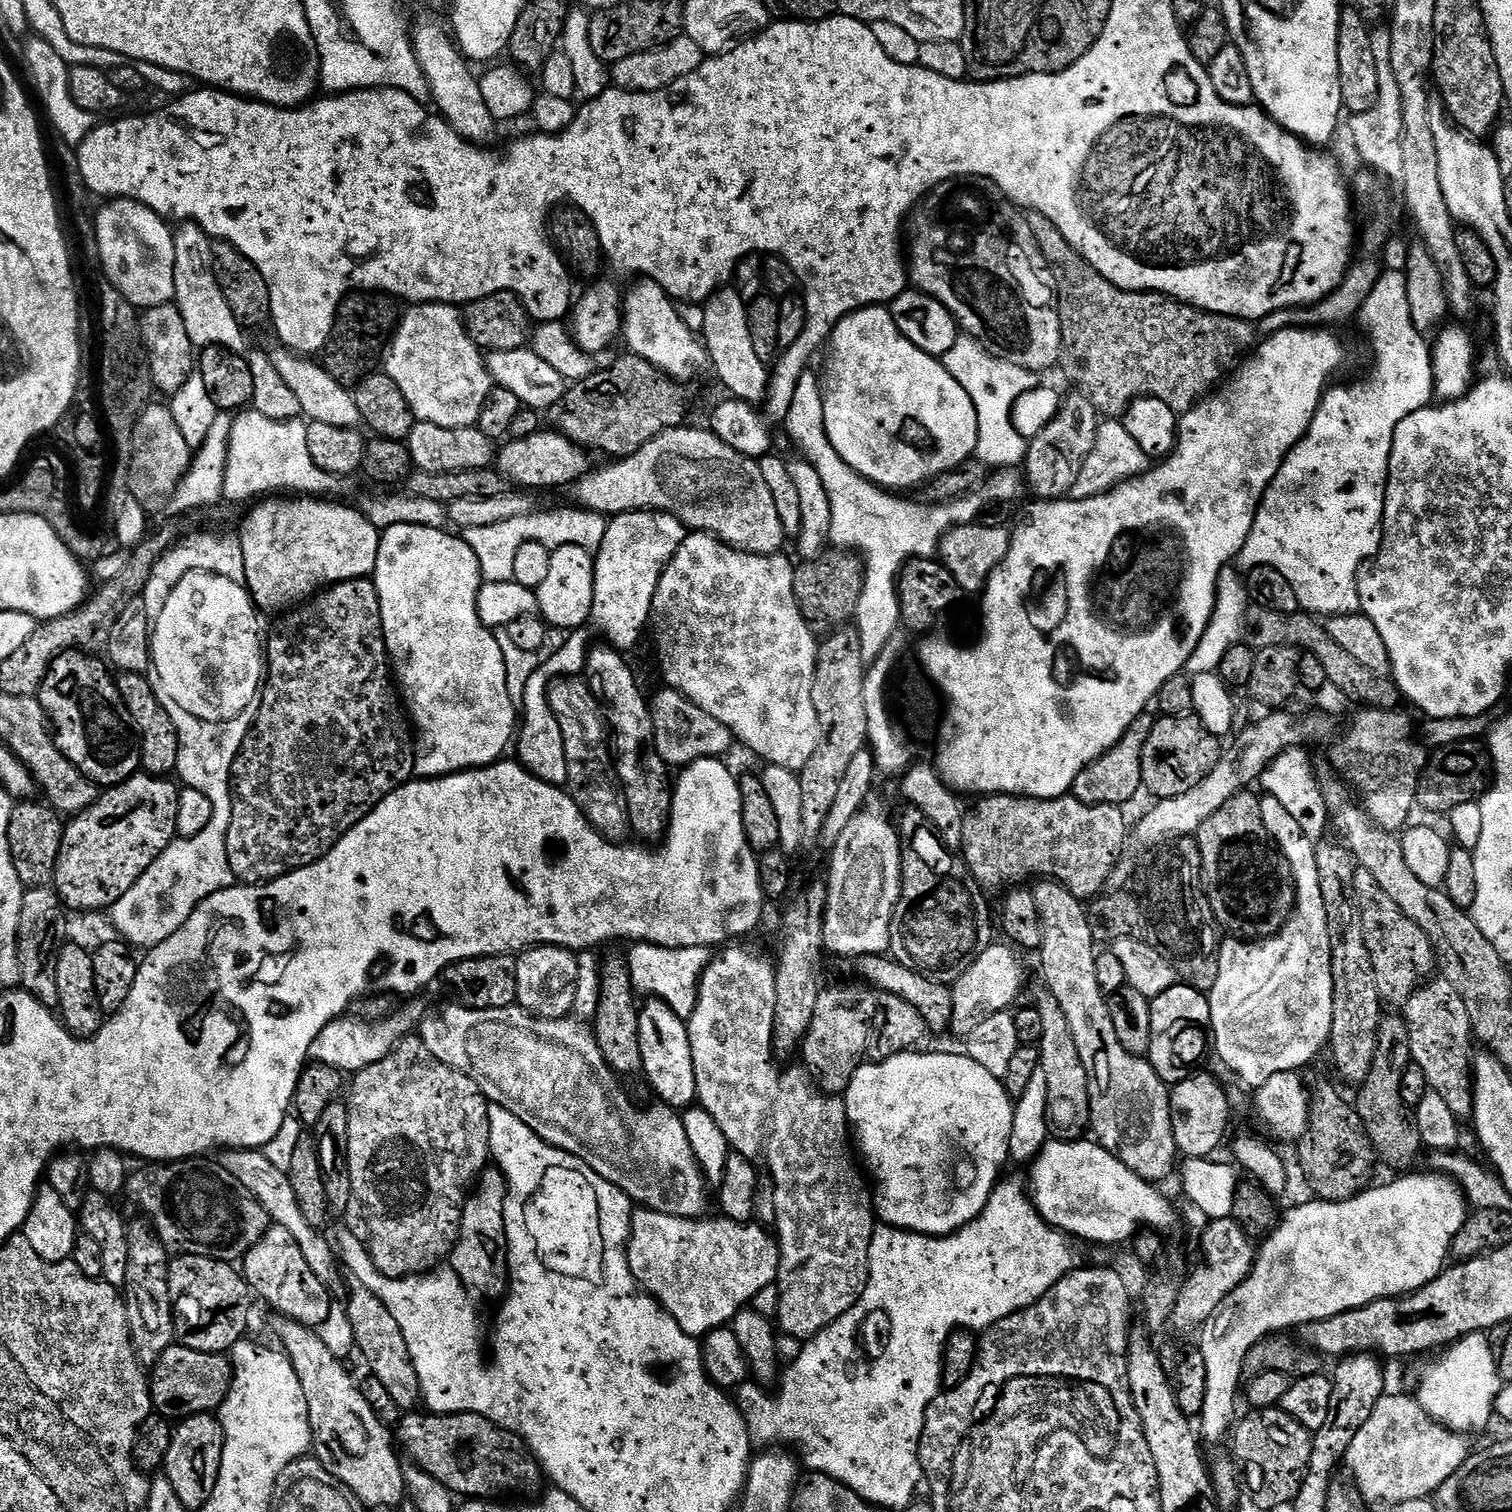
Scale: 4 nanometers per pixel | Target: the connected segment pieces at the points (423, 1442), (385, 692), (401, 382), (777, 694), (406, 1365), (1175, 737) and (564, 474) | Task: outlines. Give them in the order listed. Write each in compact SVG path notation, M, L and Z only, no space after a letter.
M412 1410L401 1415L404 1417L400 1420L400 1429L394 1432L395 1439L401 1449L403 1449L402 1447L408 1448L408 1456L412 1459L409 1461L415 1467L422 1469L426 1474L430 1474L430 1478L442 1482L442 1486L446 1486L449 1492L457 1497L500 1498L503 1497L500 1496L503 1492L524 1492L542 1480L539 1460L529 1453L524 1441L516 1433L499 1428L494 1422L490 1422L473 1412L459 1412L445 1416L435 1414L419 1416L418 1413L419 1411Z
M368 578L342 581L333 587L324 588L322 594L317 595L312 603L284 614L289 616L282 617L272 633L269 636L267 634L266 687L262 692L262 704L264 700L268 708L262 709L258 714L255 713L252 729L244 737L239 754L232 760L232 821L226 838L226 854L233 877L244 886L266 884L270 880L277 880L279 876L285 876L288 872L296 872L300 868L310 866L316 860L321 860L355 824L362 822L362 818L373 812L391 792L409 783L416 771L414 736L410 731L401 697L390 675L388 648L384 644L380 599L376 593L375 583Z
M452 302L413 303L409 308L412 309L405 316L403 313L399 317L396 331L390 337L386 355L382 360L383 371L387 372L390 378L394 378L394 382L398 382L398 390L402 390L412 415L419 423L443 428L477 427L482 406L492 393L494 383L485 364L485 353L470 338L461 309Z
M692 532L684 539L678 554L674 554L674 558L668 563L658 582L658 590L654 594L654 602L652 603L650 640L652 636L652 644L656 647L656 656L661 660L660 672L664 675L665 680L663 683L667 687L687 696L694 706L700 707L711 717L716 718L718 722L724 723L739 743L741 740L754 755L764 759L765 765L777 764L799 774L806 766L806 762L810 762L810 758L814 758L815 752L820 748L820 742L824 738L824 727L820 725L820 715L814 706L818 637L816 638L815 634L812 633L813 625L805 620L795 598L795 572L793 562L788 561L784 554L774 556L749 554L749 552L743 552L728 544L723 544L721 540L706 532Z
M359 1286L353 1287L353 1289L348 1296L348 1324L352 1327L352 1336L356 1339L356 1344L360 1347L365 1362L368 1363L367 1371L375 1375L383 1386L386 1386L396 1408L404 1408L400 1410L415 1409L421 1399L420 1383L418 1374L412 1365L410 1352L406 1350L406 1338L402 1338L402 1330L398 1330L398 1322L394 1322L394 1314L390 1314L390 1310L386 1310L386 1306L370 1290Z
M1196 715L1160 716L1155 721L1146 740L1141 756L1141 782L1143 791L1156 800L1174 798L1194 790L1210 770L1220 761L1222 755L1221 737L1210 734Z
M541 430L525 440L509 439L504 446L505 448L501 452L499 449L495 457L495 467L509 485L519 486L524 490L560 488L563 484L572 486L590 471L589 453L555 430Z

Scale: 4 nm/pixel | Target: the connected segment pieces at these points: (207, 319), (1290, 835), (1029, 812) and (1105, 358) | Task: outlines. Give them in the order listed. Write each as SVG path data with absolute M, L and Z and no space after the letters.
M191 222L181 223L175 229L174 235L174 303L176 310L182 314L182 322L186 322L186 334L190 334L193 349L229 348L231 352L240 352L246 332L237 322L236 315L230 310L218 286L218 278L214 274L212 237Z
M1265 795L1260 805L1262 822L1268 835L1290 866L1290 874L1296 887L1296 906L1287 922L1272 936L1265 936L1255 942L1245 942L1240 938L1228 938L1225 944L1223 941L1218 948L1218 982L1214 982L1211 992L1207 993L1212 1023L1210 1040L1214 1045L1214 1052L1252 1090L1263 1086L1274 1074L1303 1070L1323 1048L1325 1051L1332 1038L1334 1018L1330 930L1326 918L1326 902L1322 898L1322 882L1318 882L1316 844L1306 838L1306 834L1302 834L1302 826L1298 826L1298 822L1290 818L1286 806L1282 806L1278 798Z
M988 794L977 800L980 801L977 802L976 809L963 817L961 845L964 860L968 863L973 878L981 884L977 884L981 889L1020 886L1025 883L1023 880L1036 876L1035 878L1047 878L1064 885L1082 901L1087 901L1088 896L1099 897L1105 891L1112 872L1121 859L1120 851L1124 848L1124 840L1126 844L1126 837L1130 832L1130 824L1124 821L1123 807L1084 805L1071 794L1053 800Z
M1033 211L1027 213L1027 218L1030 230L1034 234L1034 242L1038 242L1038 246L1042 250L1049 268L1052 270L1056 298L1060 309L1060 333L1062 334L1059 367L1061 369L1064 368L1065 374L1080 387L1077 389L1086 398L1090 398L1090 402L1095 406L1096 411L1100 413L1101 417L1123 417L1132 402L1140 397L1161 399L1166 406L1170 406L1170 409L1177 414L1189 412L1195 404L1199 404L1205 396L1209 395L1253 351L1254 345L1258 340L1258 332L1249 321L1239 320L1237 316L1223 316L1217 312L1206 312L1203 308L1196 308L1193 304L1183 304L1181 300L1176 300L1173 296L1165 296L1162 292L1127 292L1126 290L1122 290L1118 286L1111 284L1106 278L1102 278L1102 274L1098 274L1098 270L1091 268L1072 249L1070 242L1066 242L1066 238L1062 238L1058 226L1054 226L1054 222L1050 222L1050 218L1046 218L1042 214Z

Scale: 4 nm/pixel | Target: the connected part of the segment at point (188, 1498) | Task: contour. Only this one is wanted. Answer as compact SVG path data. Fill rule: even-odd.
M199 1412L197 1416L186 1416L180 1424L171 1429L168 1437L168 1449L162 1465L162 1472L174 1486L179 1501L189 1510L198 1510L206 1506L210 1494L214 1494L214 1486L218 1482L220 1463L222 1462L222 1446L224 1435L219 1419L207 1412Z

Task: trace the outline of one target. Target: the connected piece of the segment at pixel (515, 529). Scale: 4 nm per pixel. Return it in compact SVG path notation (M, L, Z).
M574 506L564 510L533 511L509 521L494 523L492 526L465 529L462 538L474 550L478 558L481 577L484 582L504 583L513 581L515 555L518 547L528 541L546 546L547 549L560 549L564 545L580 546L588 552L595 553L605 538L607 517L601 512L592 512Z

